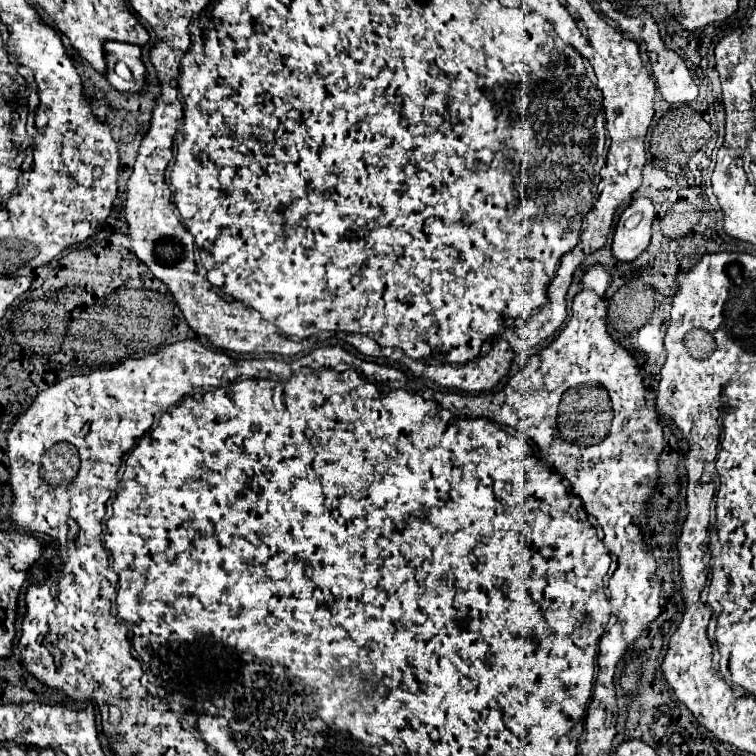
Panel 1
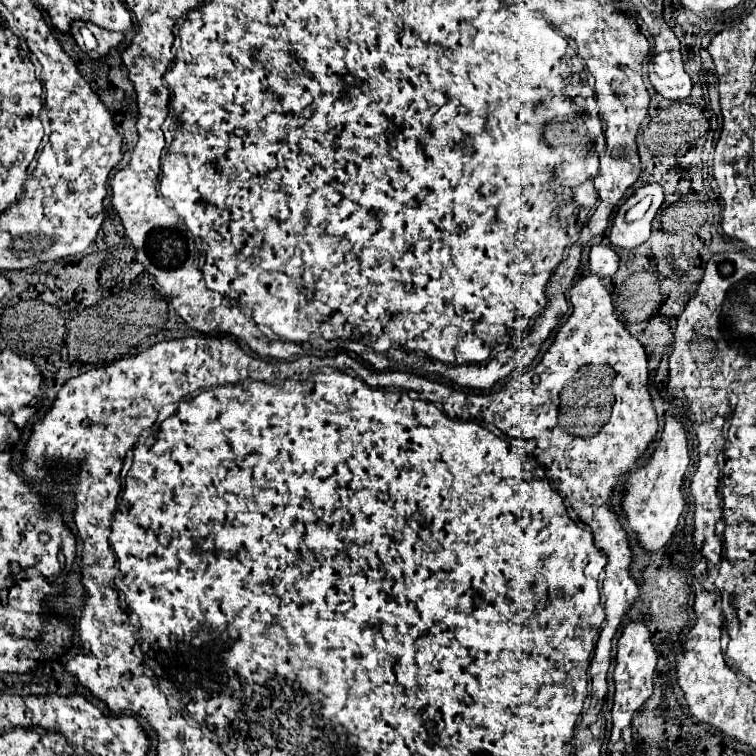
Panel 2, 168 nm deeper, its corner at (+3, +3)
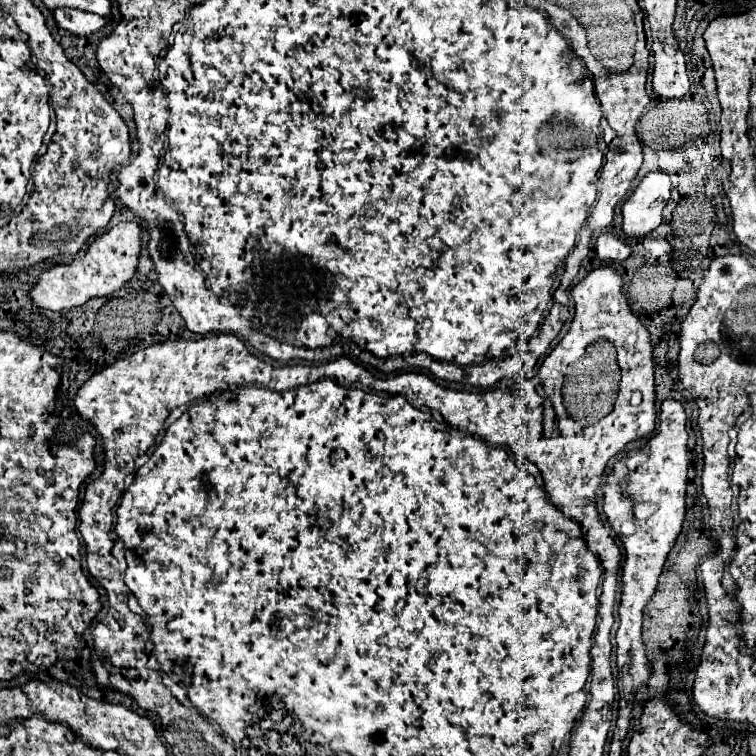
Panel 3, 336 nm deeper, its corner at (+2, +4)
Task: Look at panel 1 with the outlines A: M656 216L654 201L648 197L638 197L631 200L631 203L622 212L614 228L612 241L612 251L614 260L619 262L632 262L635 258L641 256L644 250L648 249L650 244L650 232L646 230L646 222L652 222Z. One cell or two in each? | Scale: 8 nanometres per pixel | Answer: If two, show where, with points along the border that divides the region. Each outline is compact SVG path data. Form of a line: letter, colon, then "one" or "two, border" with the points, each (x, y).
A: one

